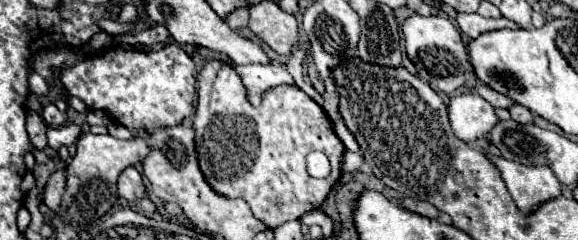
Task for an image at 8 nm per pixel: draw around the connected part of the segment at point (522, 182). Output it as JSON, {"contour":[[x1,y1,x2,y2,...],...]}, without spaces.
{"contour":[[484,149,484,154,498,167,508,187,508,193,524,213,562,193,560,181,548,167,528,167,501,156,494,156,488,149]]}

